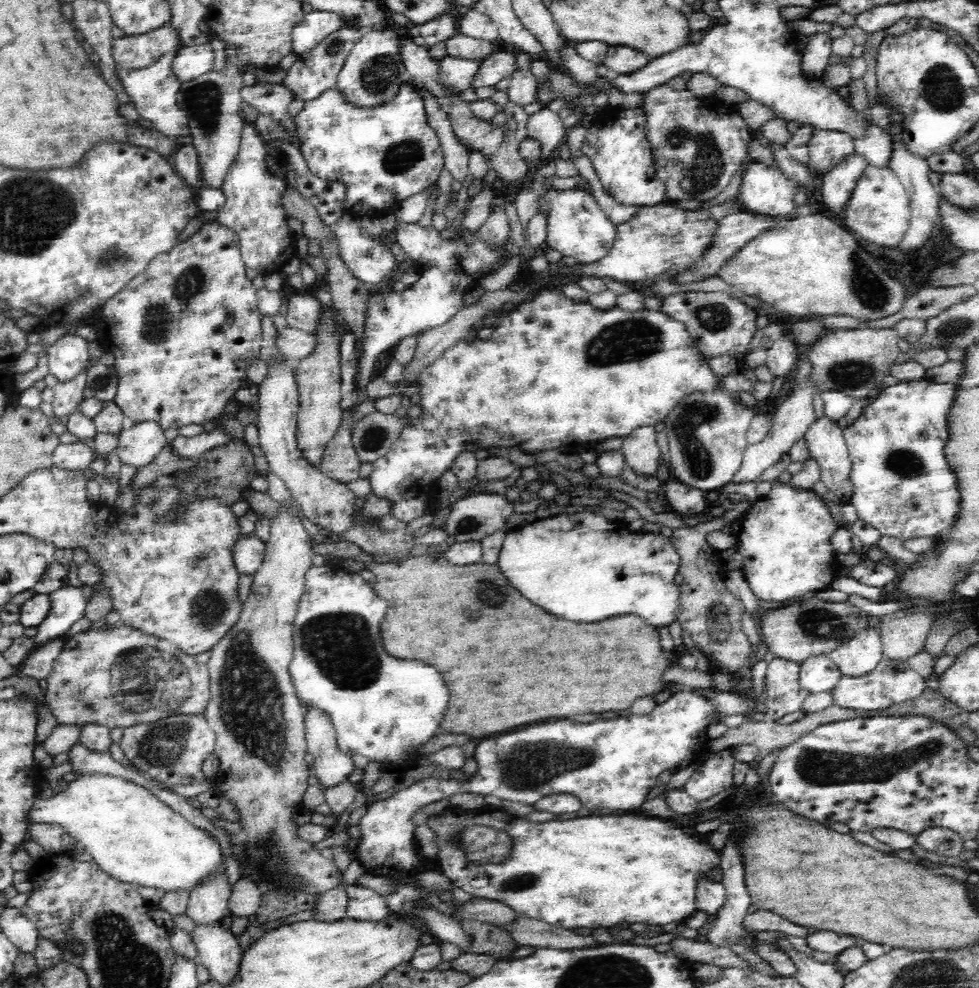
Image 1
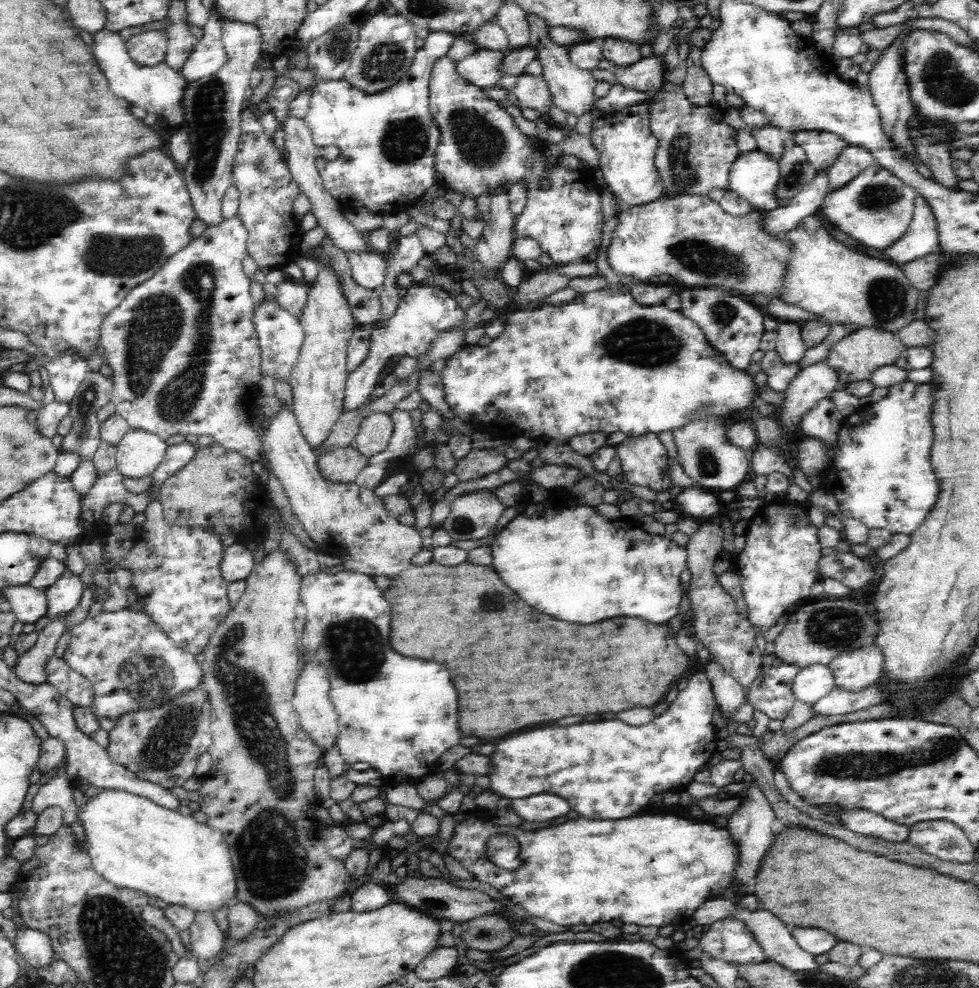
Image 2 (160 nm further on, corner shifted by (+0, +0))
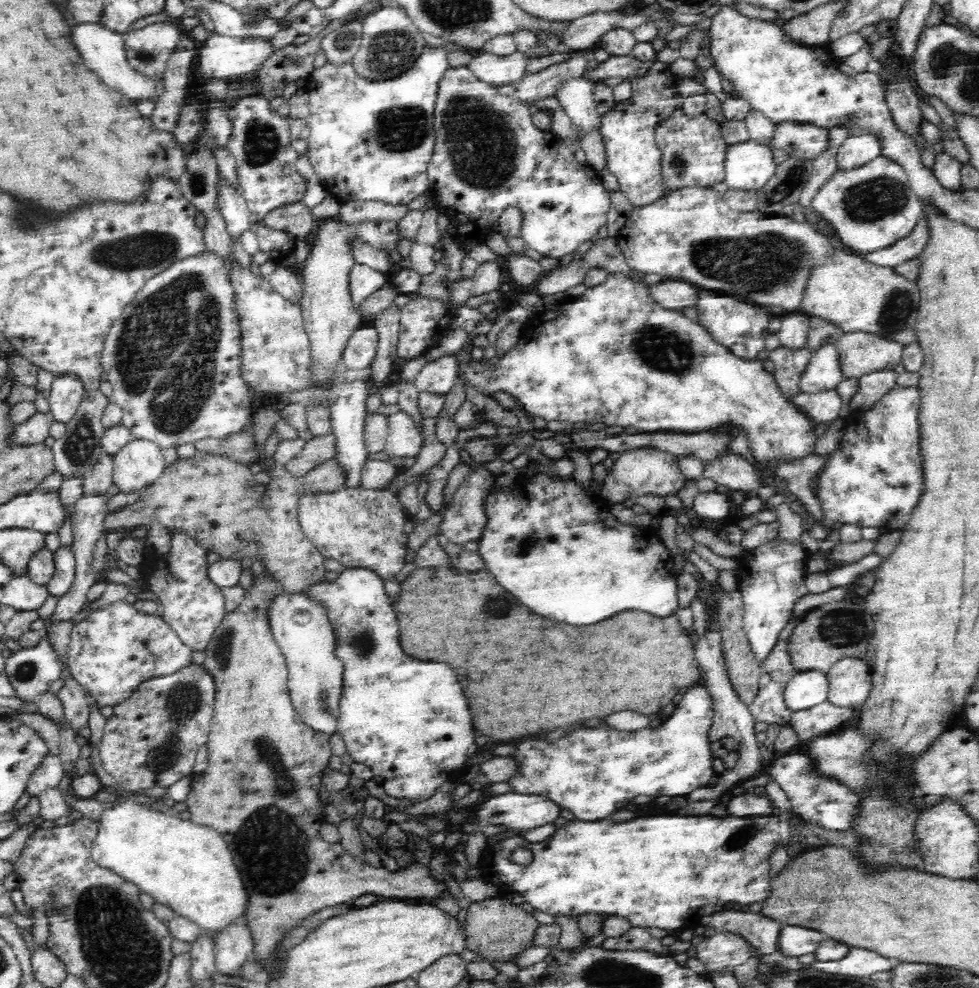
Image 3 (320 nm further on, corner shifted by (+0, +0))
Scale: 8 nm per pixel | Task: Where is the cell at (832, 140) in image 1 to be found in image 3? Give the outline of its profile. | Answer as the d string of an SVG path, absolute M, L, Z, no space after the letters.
M776 123L769 147L782 150L789 158L814 160L828 148L829 130L814 124Z

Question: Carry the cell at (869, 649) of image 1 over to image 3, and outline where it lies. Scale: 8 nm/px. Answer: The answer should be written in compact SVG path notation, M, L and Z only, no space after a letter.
M845 657L837 661L825 675L829 682L827 701L830 704L858 710L868 698L872 674L866 658Z

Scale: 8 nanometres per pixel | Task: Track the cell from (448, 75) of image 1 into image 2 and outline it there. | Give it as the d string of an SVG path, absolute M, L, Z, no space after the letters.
M480 49L456 62L456 74L466 79L474 87L496 87L496 82L504 78L502 60L505 51Z

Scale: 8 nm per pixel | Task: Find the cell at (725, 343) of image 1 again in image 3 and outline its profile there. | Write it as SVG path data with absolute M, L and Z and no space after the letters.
M700 290L696 296L697 322L699 322L711 335L712 338L728 347L732 354L744 360L756 359L758 352L764 350L764 340L770 334L768 321L770 311L764 308L746 304L745 300L727 294L719 294L715 291Z

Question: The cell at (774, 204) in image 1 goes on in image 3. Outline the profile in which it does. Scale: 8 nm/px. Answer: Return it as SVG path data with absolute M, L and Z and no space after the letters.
M754 140L728 145L725 180L730 190L760 192L774 176L777 164L774 150Z

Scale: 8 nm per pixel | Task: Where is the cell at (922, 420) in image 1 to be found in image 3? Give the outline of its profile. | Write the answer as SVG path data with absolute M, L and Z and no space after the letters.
M916 387L892 388L881 400L876 401L868 412L862 414L856 426L858 438L850 444L842 444L828 456L822 473L817 480L817 496L822 507L823 517L820 524L830 529L835 525L857 524L861 527L886 526L892 530L906 526L912 511L923 494L923 460L920 454L920 389Z

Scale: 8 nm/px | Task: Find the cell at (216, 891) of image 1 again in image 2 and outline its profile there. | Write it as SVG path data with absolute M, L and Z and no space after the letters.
M196 912L188 931L191 934L189 950L193 950L201 960L208 960L222 950L224 932L218 929L214 912Z

